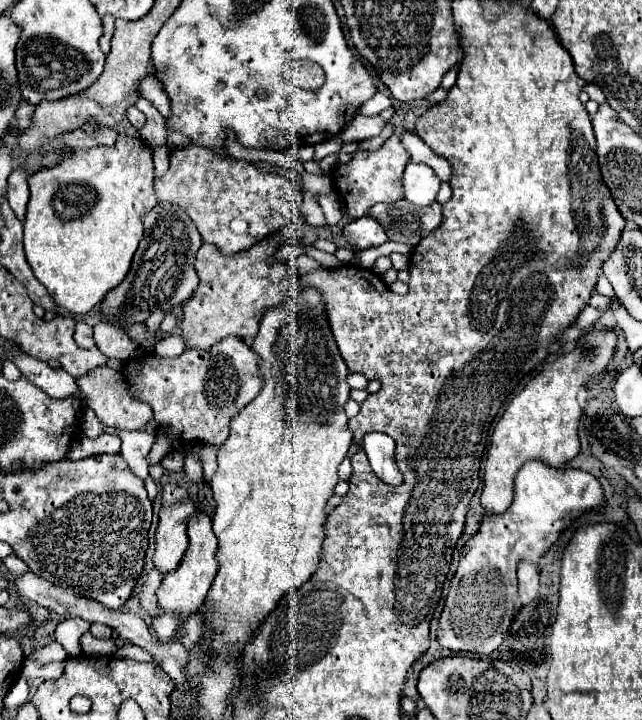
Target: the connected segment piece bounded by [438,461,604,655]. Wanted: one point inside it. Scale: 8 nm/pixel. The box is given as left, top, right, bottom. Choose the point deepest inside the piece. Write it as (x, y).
(480, 608)

